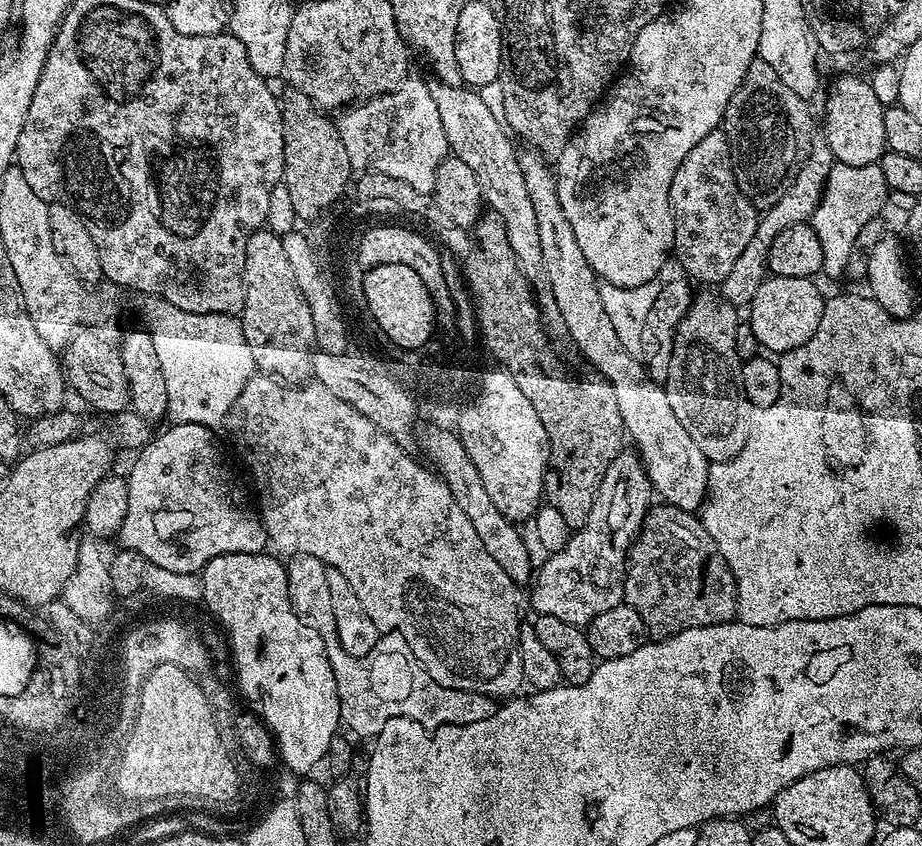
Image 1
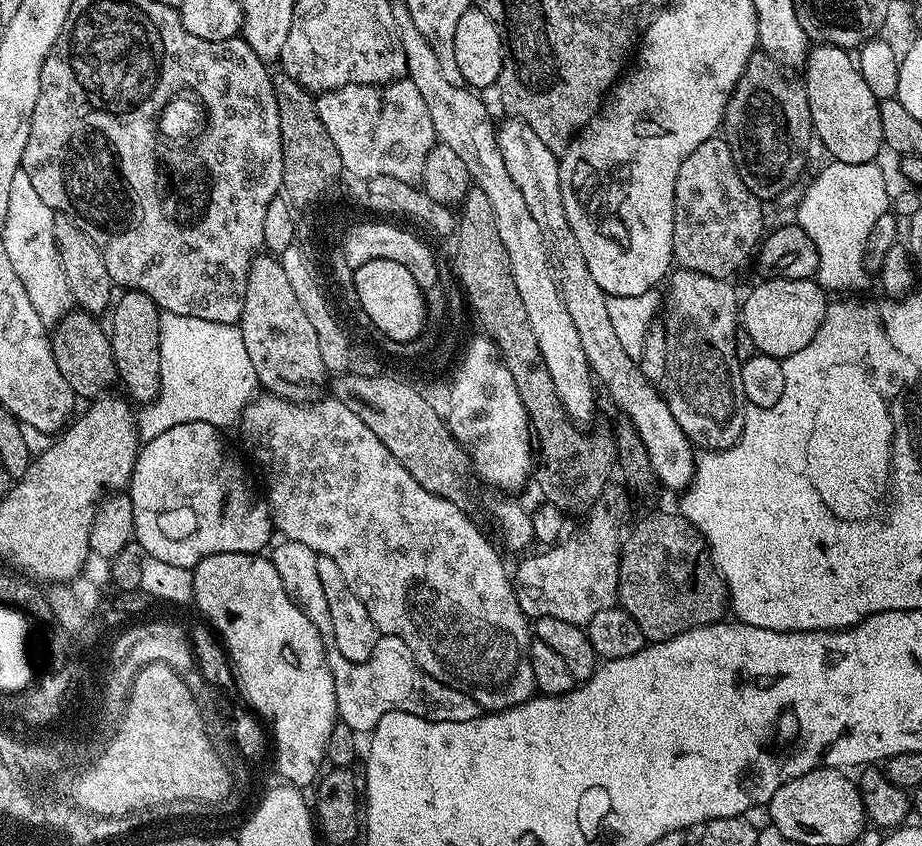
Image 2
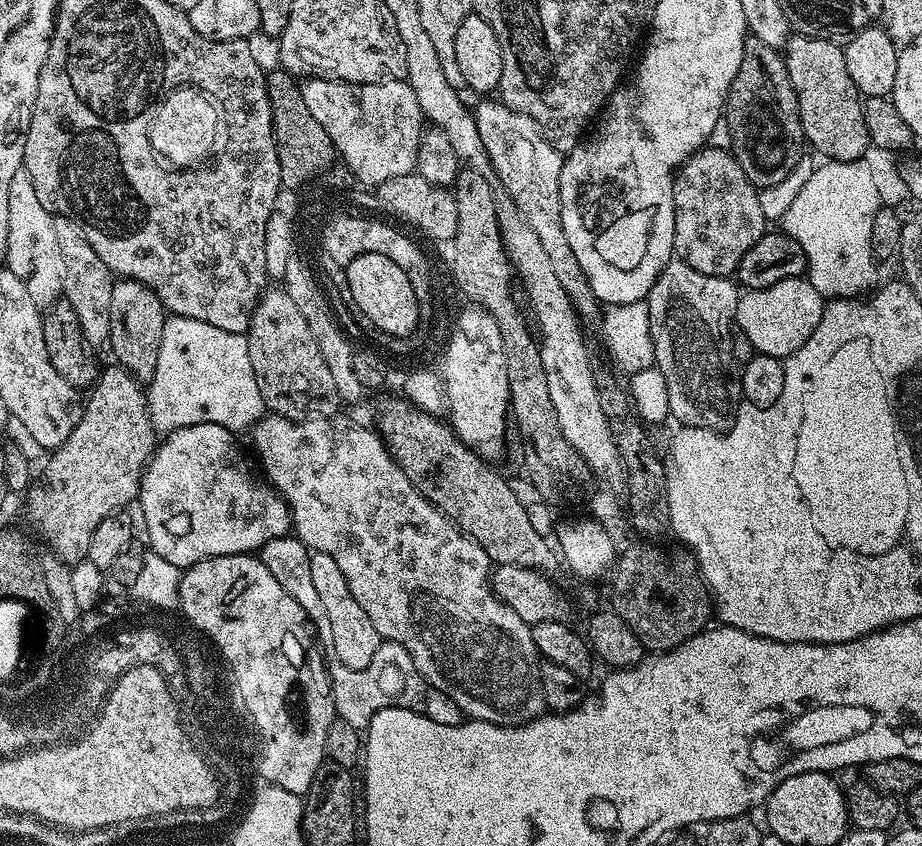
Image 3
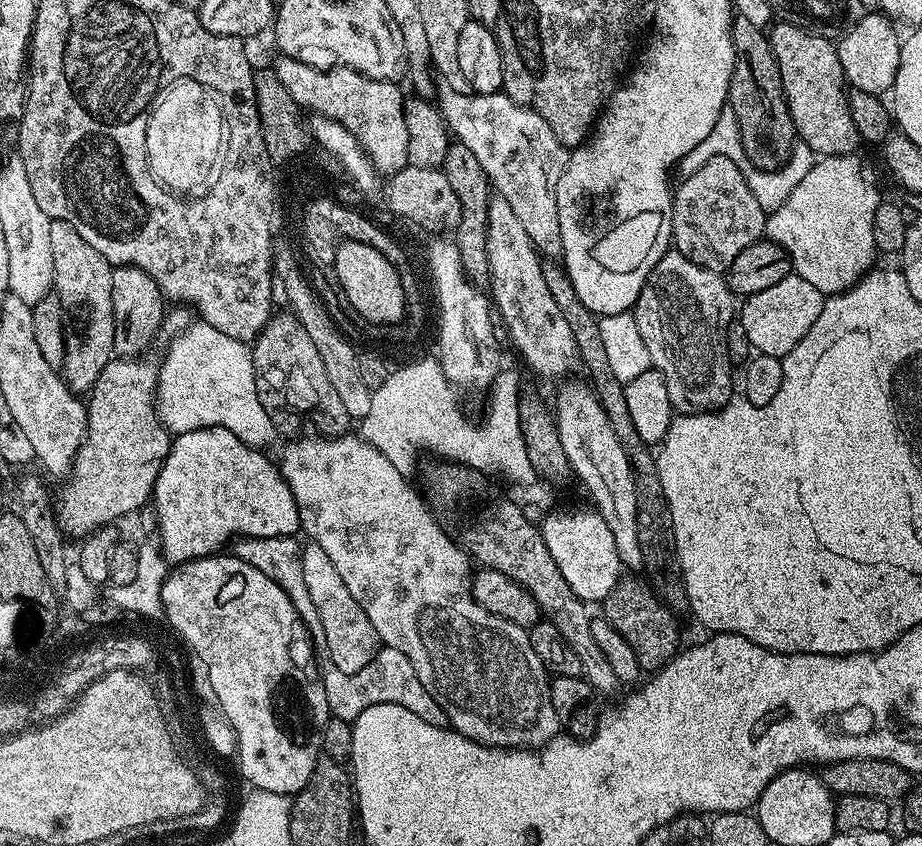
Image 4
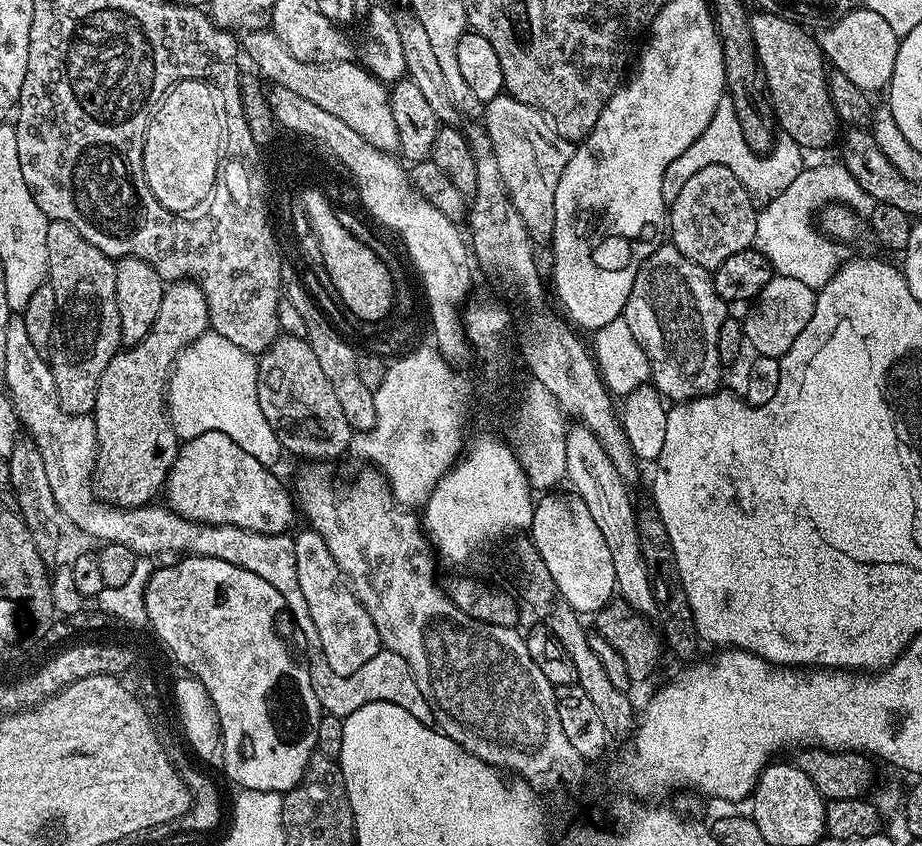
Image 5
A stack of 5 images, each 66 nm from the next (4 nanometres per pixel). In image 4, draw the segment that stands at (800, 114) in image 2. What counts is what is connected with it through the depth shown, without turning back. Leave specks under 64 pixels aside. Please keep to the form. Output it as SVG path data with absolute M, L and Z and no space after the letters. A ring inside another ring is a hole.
M737 15L732 21L732 41L737 58L728 87L727 107L732 108L737 118L742 149L753 166L778 169L787 162L792 145L798 137L790 118L778 62L772 53L768 32Z

